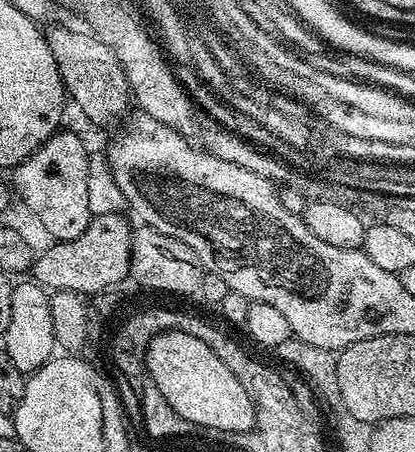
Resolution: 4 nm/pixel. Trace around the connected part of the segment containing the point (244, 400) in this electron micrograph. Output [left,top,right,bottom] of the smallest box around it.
[146,331,255,432]

